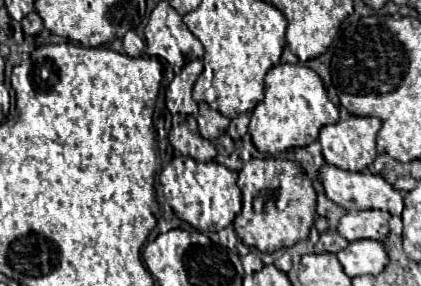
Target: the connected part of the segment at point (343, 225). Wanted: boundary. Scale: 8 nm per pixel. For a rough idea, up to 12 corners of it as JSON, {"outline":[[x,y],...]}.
{"outline":[[353,209],[341,217],[337,233],[347,241],[383,241],[387,213]]}

